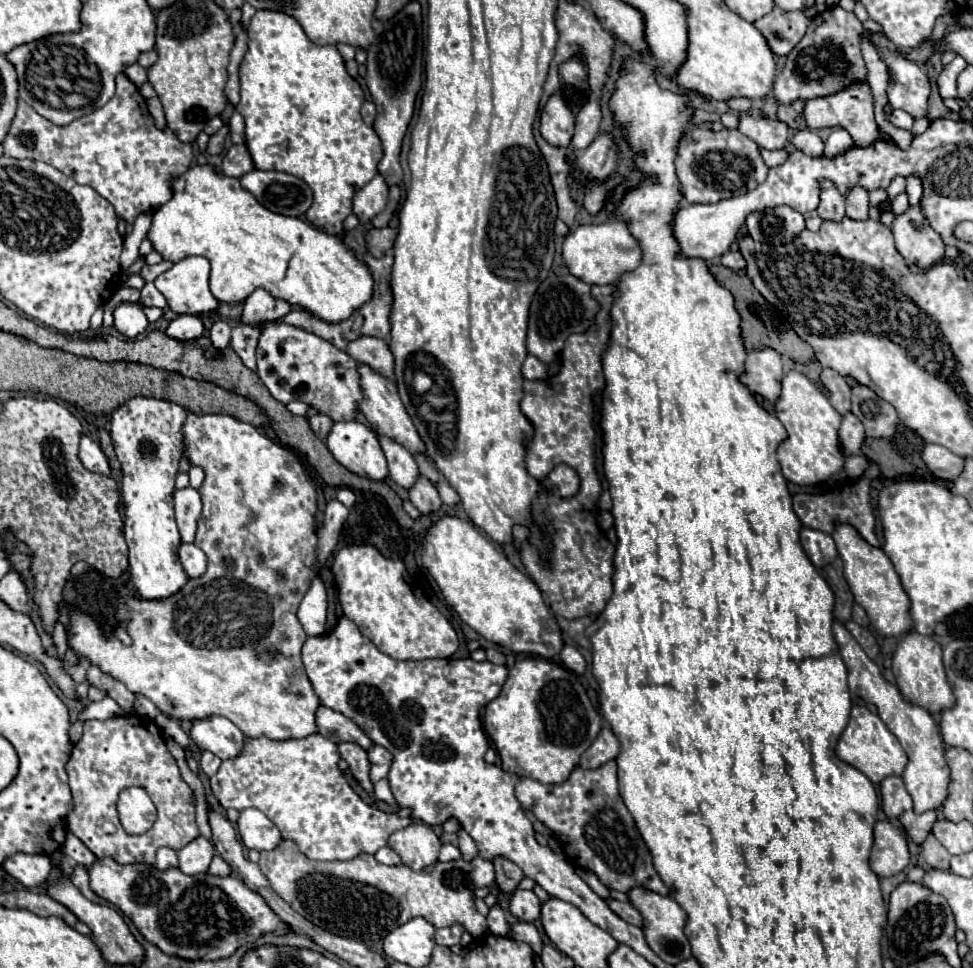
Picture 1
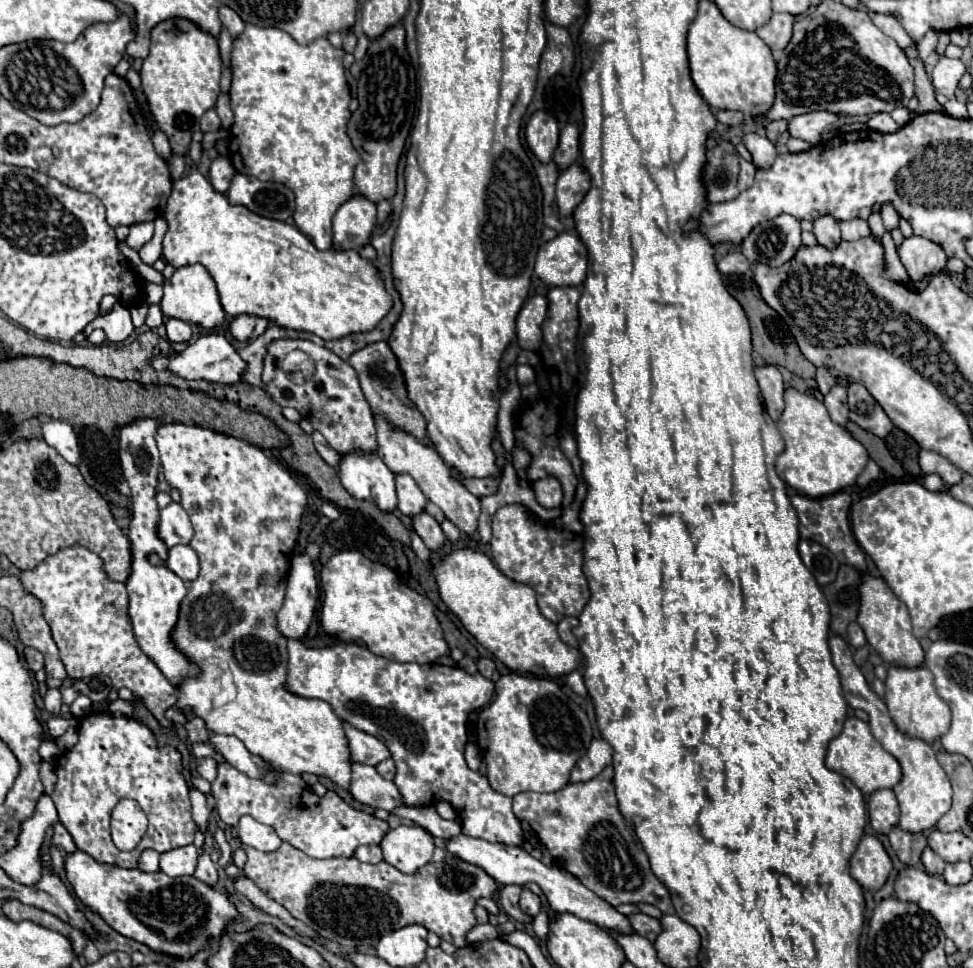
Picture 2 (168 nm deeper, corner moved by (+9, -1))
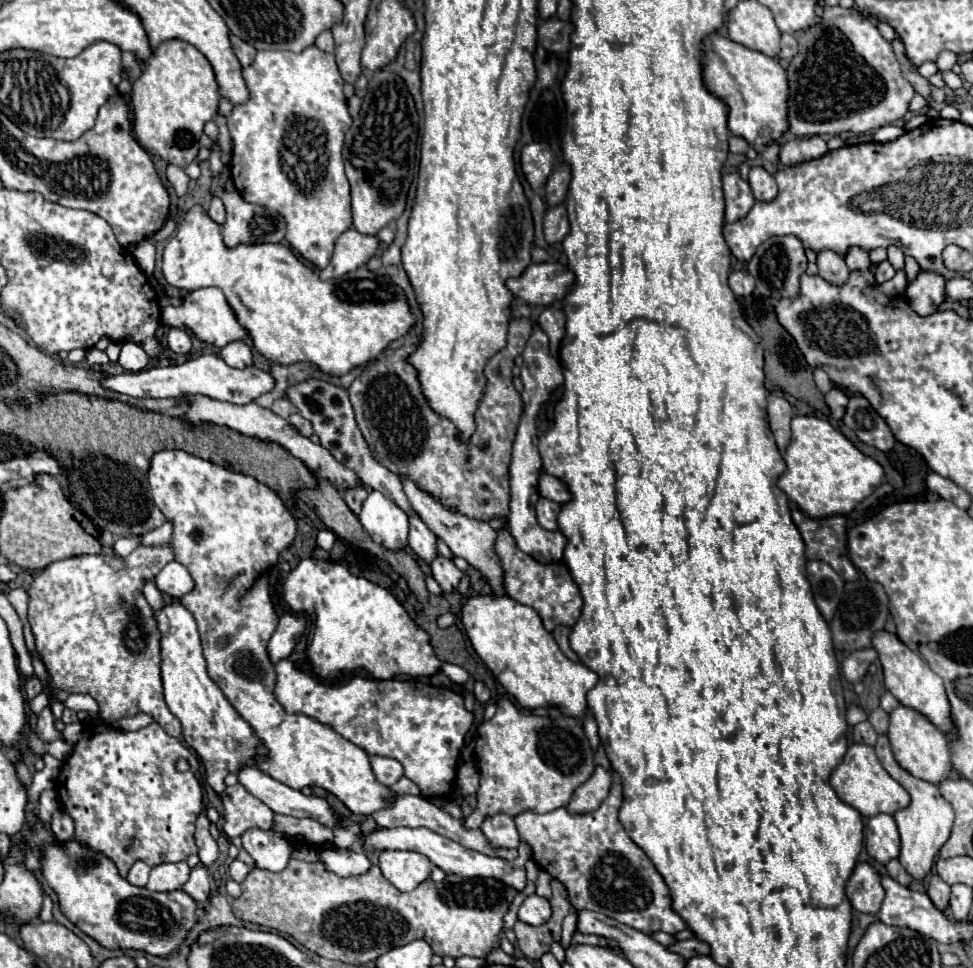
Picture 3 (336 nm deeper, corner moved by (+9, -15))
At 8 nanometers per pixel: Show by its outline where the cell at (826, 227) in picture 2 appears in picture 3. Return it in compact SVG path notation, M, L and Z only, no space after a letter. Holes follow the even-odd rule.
M819 252L817 254L817 266L819 266L819 276L825 278L831 284L843 284L849 276L849 268L837 252Z

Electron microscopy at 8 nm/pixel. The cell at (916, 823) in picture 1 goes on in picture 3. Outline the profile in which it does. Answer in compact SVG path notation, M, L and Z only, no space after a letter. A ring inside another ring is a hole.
M893 858L893 860L889 860L885 868L887 868L889 876L891 876L891 878L895 878L899 884L903 884L903 886L909 886L909 884L913 882L913 876L909 876L909 874L907 874L907 870L901 866L899 858Z

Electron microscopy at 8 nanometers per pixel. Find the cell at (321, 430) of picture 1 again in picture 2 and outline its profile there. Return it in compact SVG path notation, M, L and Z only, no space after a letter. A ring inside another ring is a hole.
M313 432L313 442L315 442L315 448L317 448L317 452L321 454L321 458L329 464L329 466L333 466L333 468L339 468L339 462L341 462L341 454L339 452L335 452L327 442L325 442L325 438L323 438L323 434L319 434L319 432Z

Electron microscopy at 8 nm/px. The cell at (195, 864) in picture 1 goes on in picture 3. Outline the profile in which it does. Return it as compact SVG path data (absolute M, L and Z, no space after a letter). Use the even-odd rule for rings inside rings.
M175 862L175 864L159 864L151 870L147 888L149 890L159 890L159 892L171 892L179 890L185 880L189 880L191 868L187 862Z

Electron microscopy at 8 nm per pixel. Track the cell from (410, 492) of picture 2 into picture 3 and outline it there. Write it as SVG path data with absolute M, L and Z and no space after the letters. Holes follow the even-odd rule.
M417 514L409 516L409 546L425 562L431 562L437 556L435 536L433 532L429 532L429 526Z

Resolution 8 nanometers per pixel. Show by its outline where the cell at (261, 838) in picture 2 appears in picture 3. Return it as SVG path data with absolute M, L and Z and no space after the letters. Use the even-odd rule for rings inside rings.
M251 828L243 834L243 848L253 856L259 868L281 872L289 862L289 854L295 850L295 842L275 830Z

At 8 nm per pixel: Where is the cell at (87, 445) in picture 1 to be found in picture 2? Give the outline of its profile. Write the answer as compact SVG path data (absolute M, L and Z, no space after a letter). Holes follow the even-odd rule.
M61 420L41 422L41 438L51 448L55 448L67 462L71 462L71 464L79 462L81 452L79 452L77 436L67 422L61 422Z

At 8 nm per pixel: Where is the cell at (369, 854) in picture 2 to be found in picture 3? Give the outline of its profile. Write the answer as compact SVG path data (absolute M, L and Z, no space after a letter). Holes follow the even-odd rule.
M337 846L323 848L321 862L325 864L327 870L335 872L337 876L359 876L371 868L371 862L363 852L341 850Z

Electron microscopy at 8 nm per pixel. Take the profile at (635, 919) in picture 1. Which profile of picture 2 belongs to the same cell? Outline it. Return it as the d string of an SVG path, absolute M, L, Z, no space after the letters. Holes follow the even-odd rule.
M633 914L631 918L633 918L633 928L641 936L649 938L651 942L655 942L655 938L661 934L661 922L659 920L655 920L651 916L645 916L645 914Z

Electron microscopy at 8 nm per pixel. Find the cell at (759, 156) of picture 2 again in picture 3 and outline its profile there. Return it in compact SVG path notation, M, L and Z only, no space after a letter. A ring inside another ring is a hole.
M763 166L751 168L749 186L753 190L755 200L773 200L777 196L777 182Z

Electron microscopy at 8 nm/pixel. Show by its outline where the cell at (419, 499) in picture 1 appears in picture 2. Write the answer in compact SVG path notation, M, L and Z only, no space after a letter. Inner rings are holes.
M423 512L417 518L413 518L413 526L415 526L415 532L421 536L421 540L425 542L425 546L431 552L441 550L441 546L445 544L445 534L435 518L431 518L427 512Z

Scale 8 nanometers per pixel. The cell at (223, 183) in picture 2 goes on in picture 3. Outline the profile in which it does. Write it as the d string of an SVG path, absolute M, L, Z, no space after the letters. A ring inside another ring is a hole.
M213 196L211 208L209 208L209 216L211 216L215 222L219 222L219 224L225 222L225 206L223 206L223 200L221 200L221 198Z

